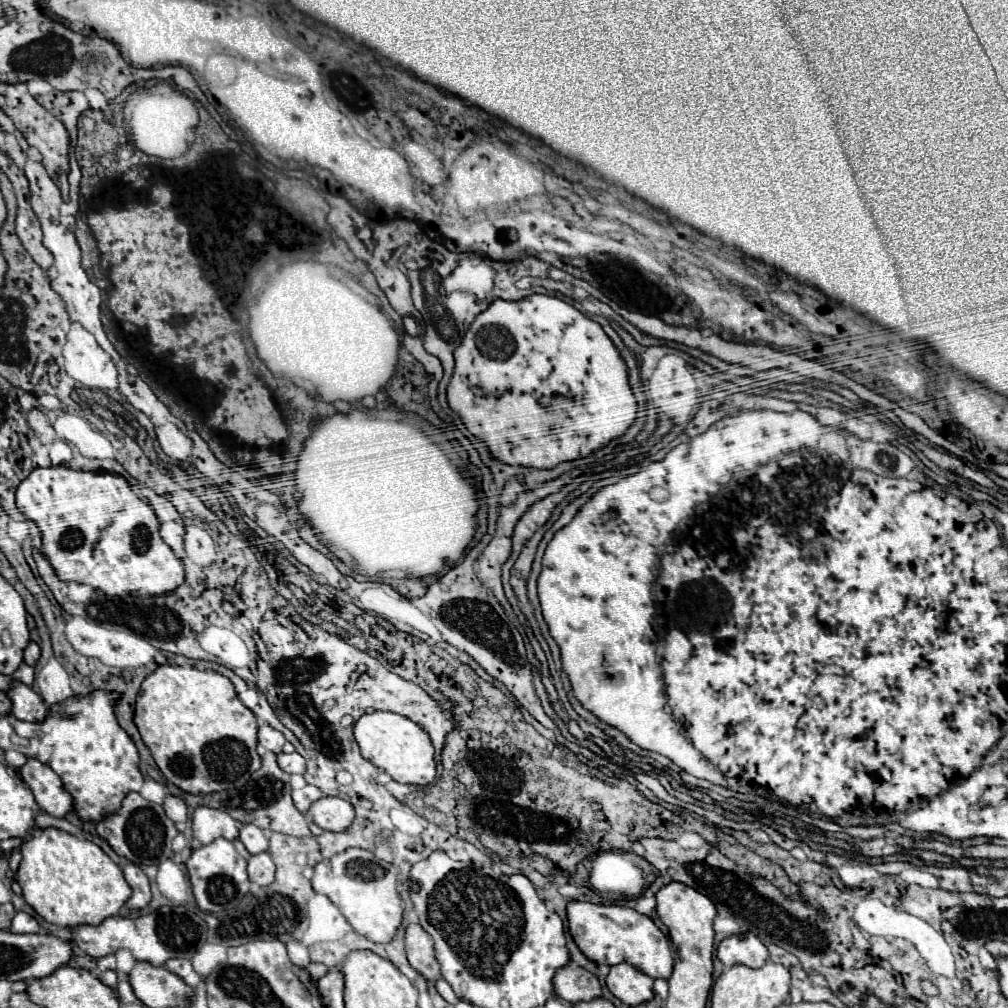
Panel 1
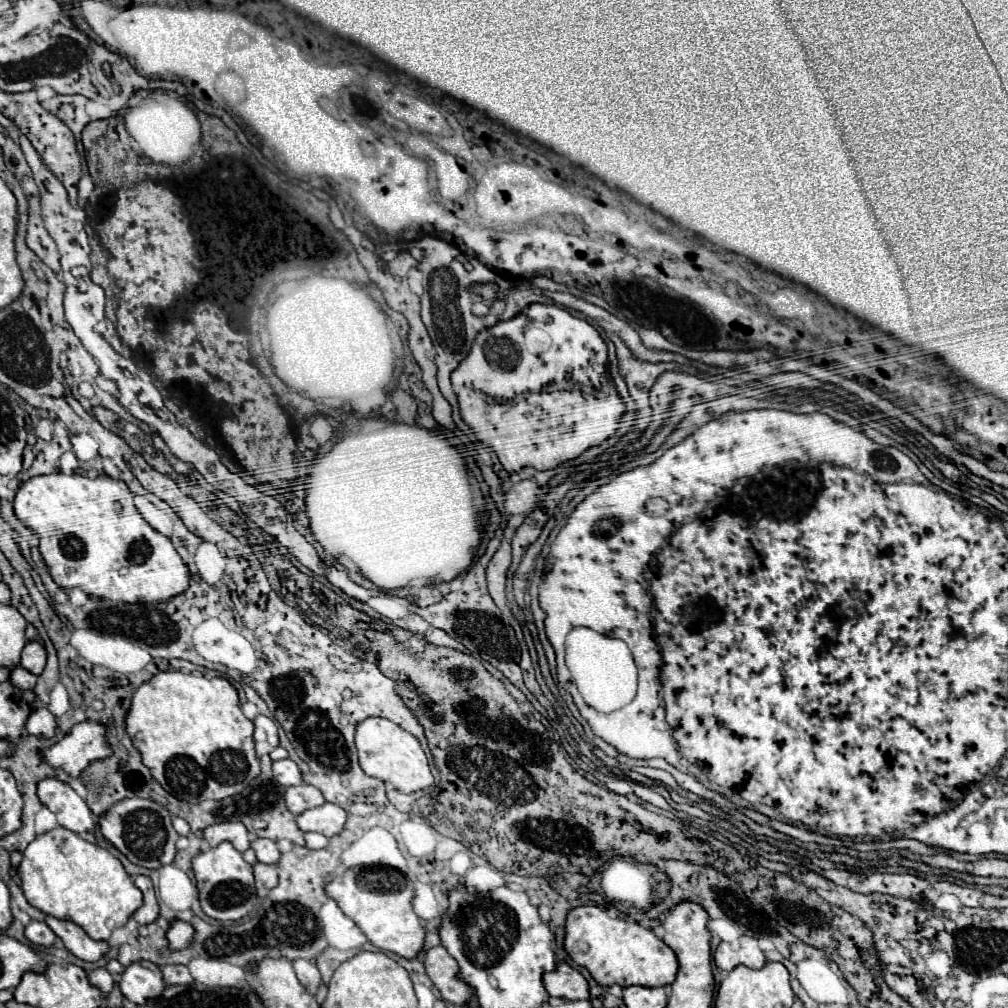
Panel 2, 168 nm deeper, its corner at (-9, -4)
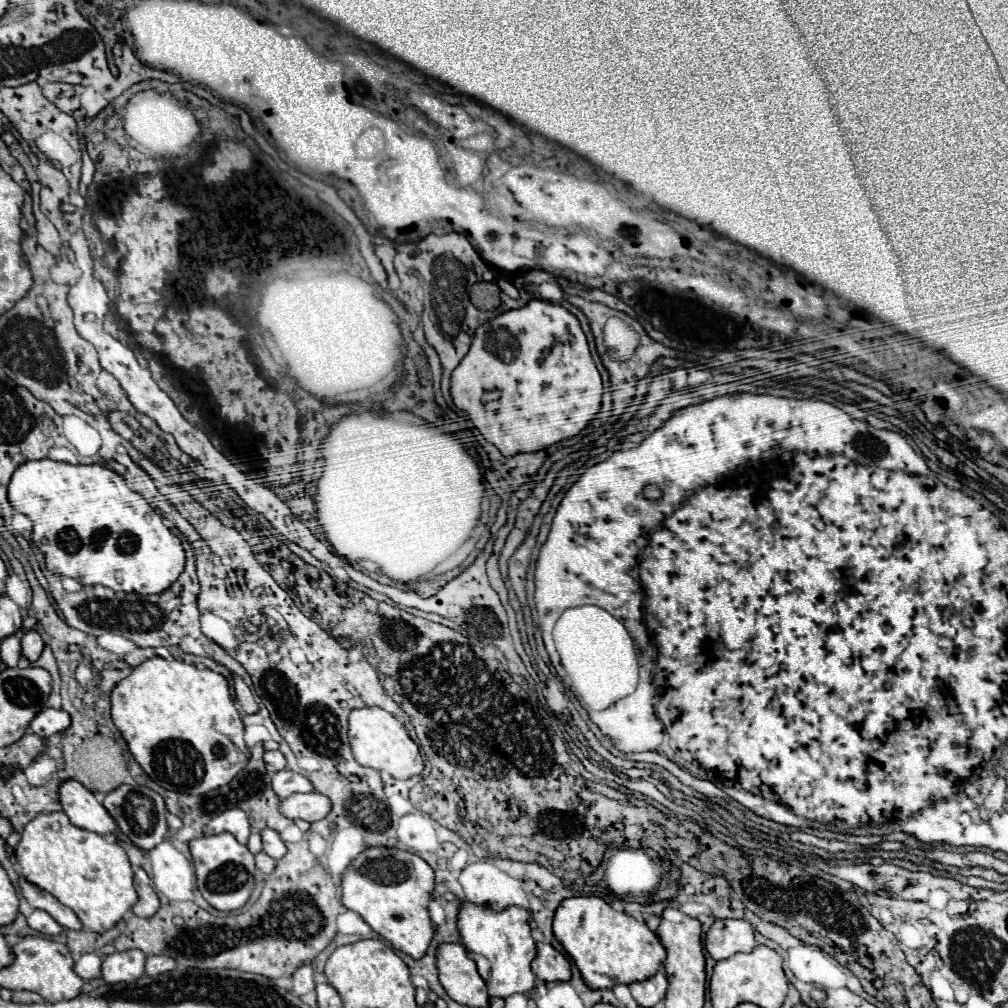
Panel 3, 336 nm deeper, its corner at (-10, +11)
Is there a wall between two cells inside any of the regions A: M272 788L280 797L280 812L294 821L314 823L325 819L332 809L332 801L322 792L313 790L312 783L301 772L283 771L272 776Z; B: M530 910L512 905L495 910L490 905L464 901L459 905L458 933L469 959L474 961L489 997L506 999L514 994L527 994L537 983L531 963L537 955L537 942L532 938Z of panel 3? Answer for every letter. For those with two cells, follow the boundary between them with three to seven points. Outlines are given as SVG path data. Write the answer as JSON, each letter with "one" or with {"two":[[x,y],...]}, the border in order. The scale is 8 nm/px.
{"A":{"two":[[313,790],[295,792],[281,800]]},"B":"one"}

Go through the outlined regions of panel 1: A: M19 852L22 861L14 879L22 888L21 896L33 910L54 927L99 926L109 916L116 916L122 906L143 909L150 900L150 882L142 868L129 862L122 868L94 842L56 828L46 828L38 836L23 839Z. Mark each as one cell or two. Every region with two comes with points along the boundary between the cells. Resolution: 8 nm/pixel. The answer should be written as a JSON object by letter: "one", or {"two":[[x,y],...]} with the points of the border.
{"A":{"two":[[122,868],[125,881],[131,890],[130,895],[124,902],[125,904]]}}

